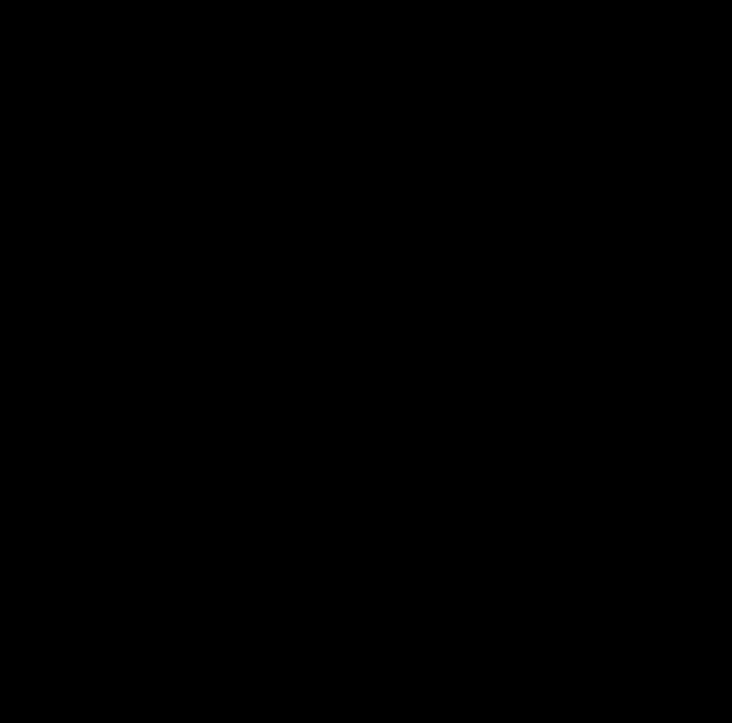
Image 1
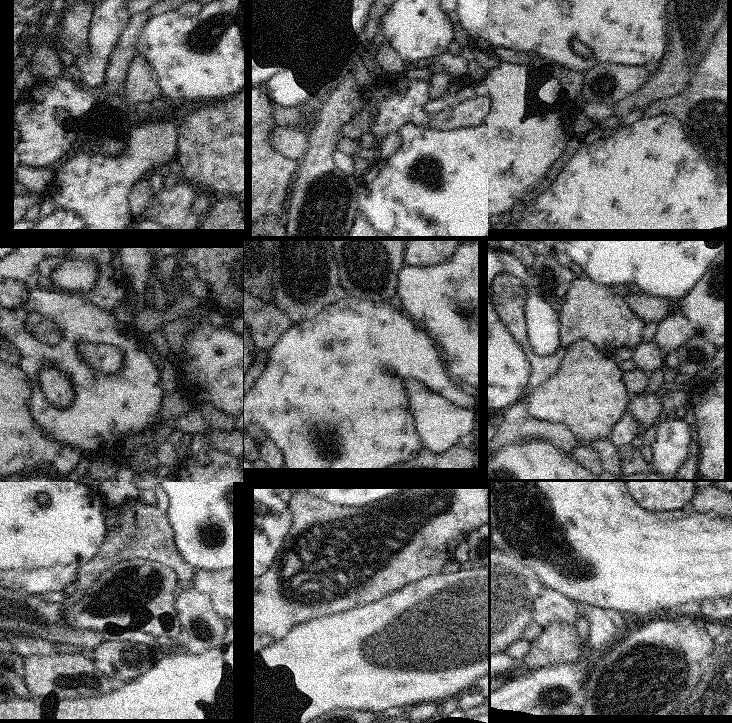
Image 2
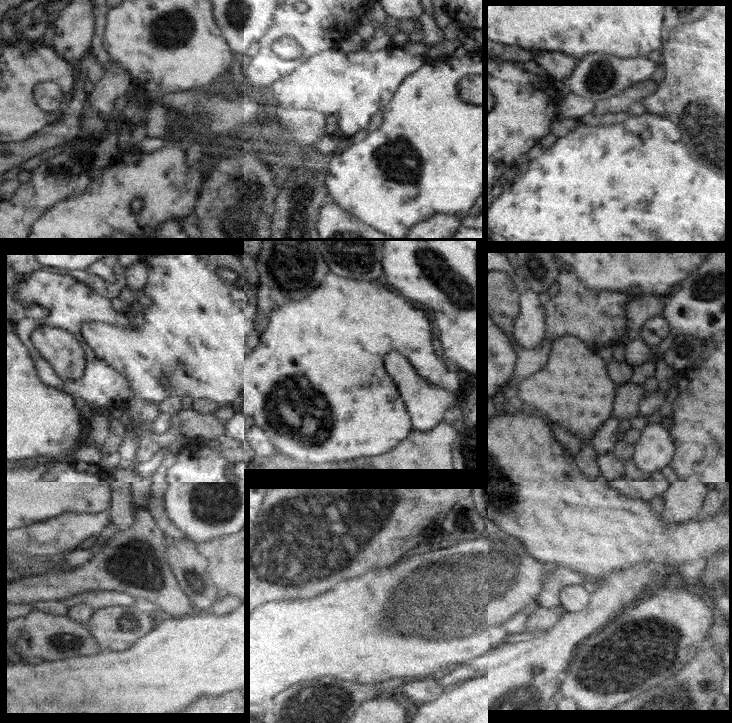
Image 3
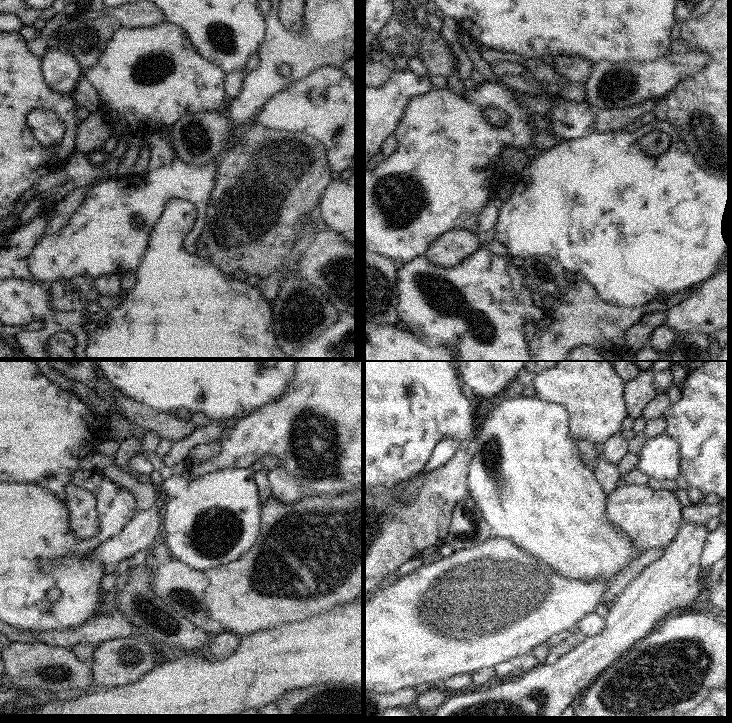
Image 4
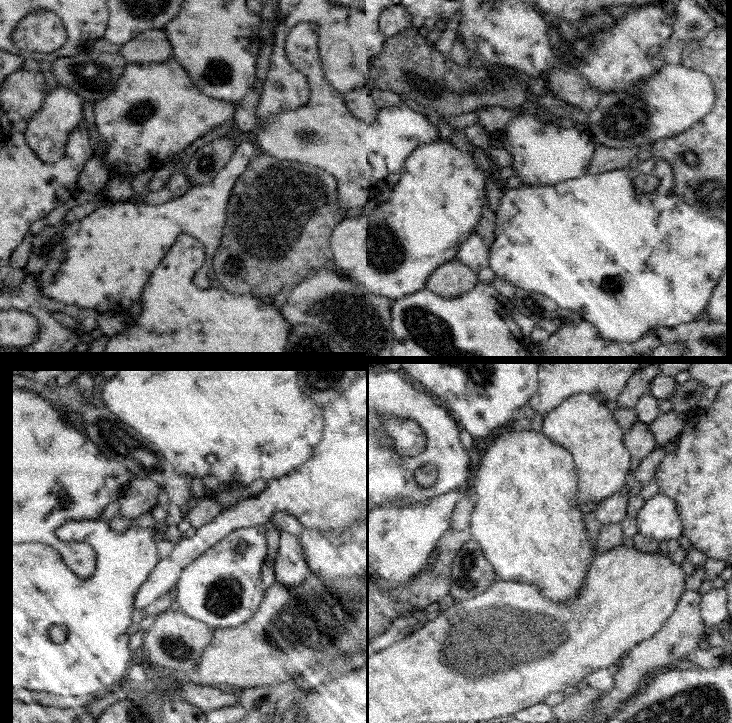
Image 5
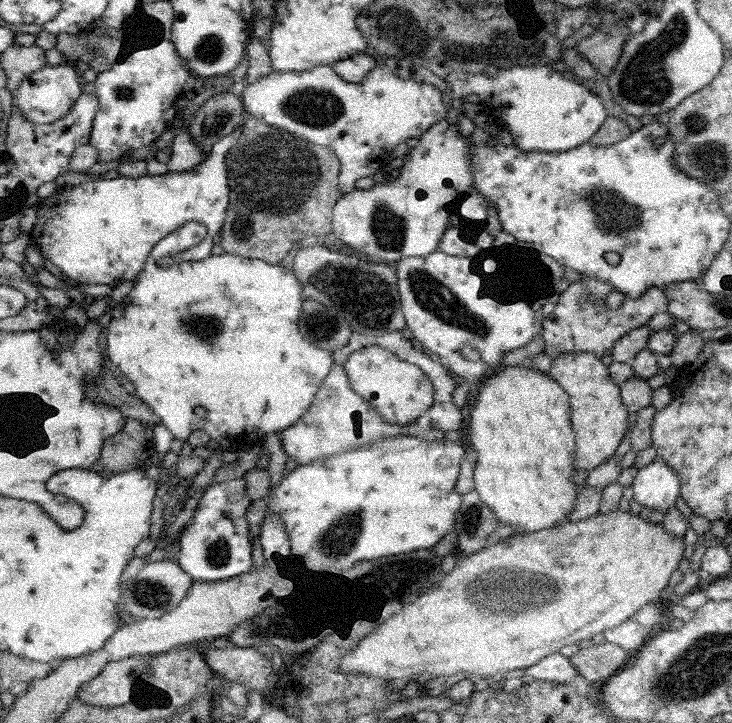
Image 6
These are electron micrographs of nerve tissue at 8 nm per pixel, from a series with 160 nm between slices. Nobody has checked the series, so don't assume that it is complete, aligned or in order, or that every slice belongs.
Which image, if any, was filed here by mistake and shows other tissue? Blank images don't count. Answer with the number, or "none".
none

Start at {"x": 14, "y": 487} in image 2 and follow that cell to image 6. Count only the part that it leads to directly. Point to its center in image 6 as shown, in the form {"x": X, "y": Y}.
{"x": 50, "y": 595}

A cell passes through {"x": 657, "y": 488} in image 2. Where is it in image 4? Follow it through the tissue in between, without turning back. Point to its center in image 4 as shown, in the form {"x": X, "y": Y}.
{"x": 650, "y": 517}

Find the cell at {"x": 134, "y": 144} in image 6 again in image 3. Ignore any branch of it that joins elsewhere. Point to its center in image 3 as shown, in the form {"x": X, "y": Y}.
{"x": 170, "y": 45}

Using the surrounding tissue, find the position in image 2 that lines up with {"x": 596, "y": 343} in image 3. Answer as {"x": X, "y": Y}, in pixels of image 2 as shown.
{"x": 606, "y": 348}

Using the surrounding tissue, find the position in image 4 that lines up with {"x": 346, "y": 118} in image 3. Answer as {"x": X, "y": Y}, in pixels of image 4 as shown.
{"x": 348, "y": 141}

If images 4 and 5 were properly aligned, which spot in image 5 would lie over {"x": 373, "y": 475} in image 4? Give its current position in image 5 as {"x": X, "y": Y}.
{"x": 377, "y": 525}

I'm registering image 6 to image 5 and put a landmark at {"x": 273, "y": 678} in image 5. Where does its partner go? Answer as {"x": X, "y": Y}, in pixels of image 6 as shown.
{"x": 267, "y": 629}

